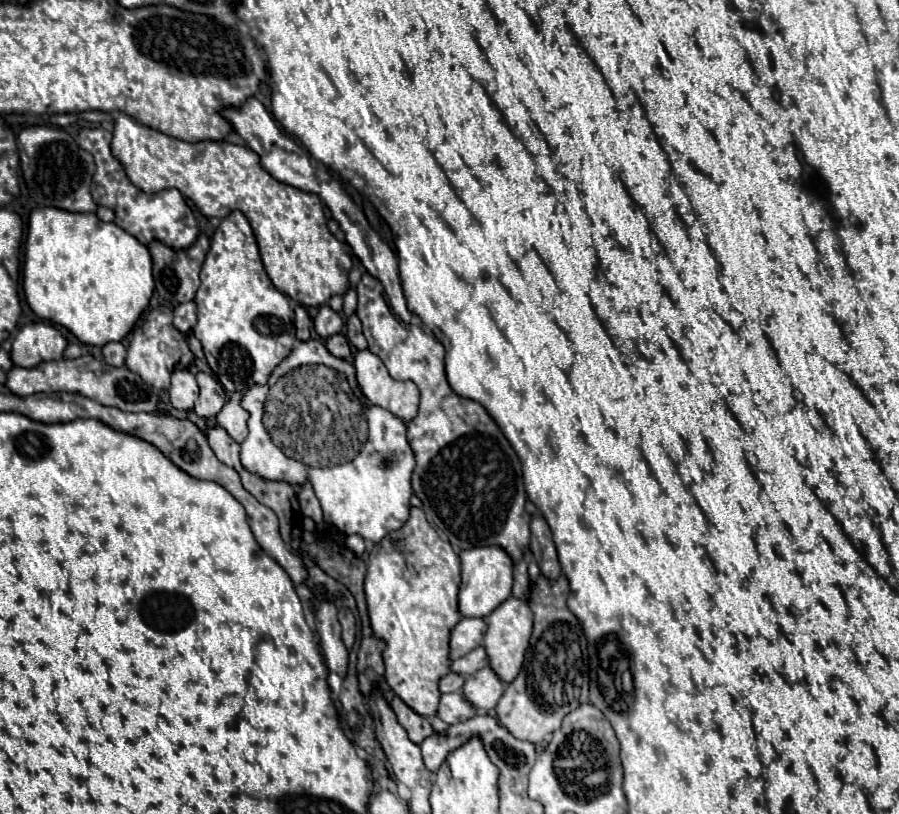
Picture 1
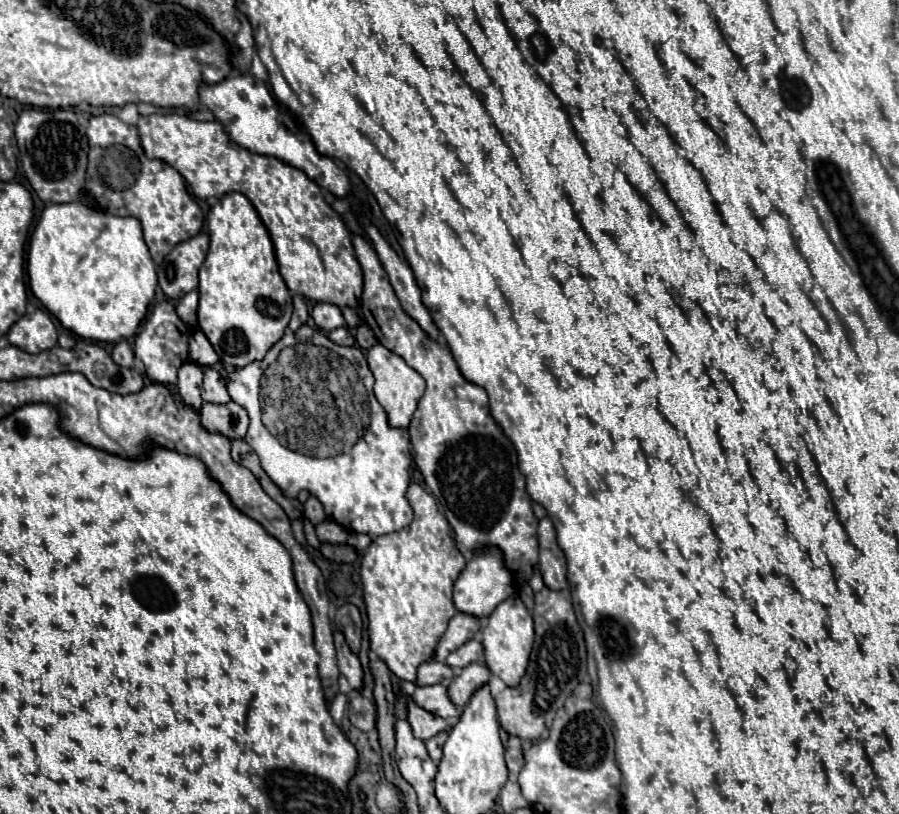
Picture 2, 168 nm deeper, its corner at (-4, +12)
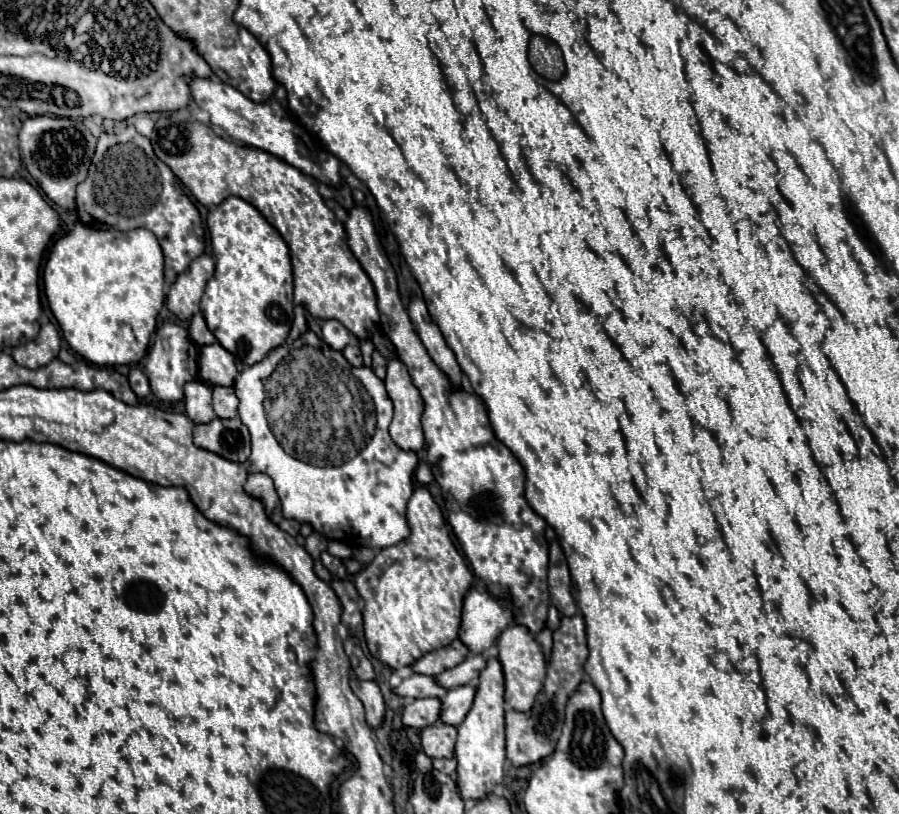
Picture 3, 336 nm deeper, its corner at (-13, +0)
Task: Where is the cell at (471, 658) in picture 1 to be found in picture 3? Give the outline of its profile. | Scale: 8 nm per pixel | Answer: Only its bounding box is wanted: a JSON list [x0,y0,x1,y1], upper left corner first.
[436,654,486,688]

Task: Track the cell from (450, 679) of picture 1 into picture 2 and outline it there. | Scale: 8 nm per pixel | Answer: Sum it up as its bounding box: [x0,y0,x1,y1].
[415,662,453,686]

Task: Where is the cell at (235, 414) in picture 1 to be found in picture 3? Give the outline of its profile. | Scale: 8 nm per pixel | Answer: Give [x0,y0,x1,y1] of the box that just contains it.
[194,418,250,462]

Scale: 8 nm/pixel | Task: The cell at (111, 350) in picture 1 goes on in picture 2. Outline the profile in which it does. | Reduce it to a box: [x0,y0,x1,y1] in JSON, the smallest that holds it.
[113,340,135,368]

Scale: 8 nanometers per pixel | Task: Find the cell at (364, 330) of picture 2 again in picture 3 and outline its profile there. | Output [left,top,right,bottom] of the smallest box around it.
[372,350,386,378]

